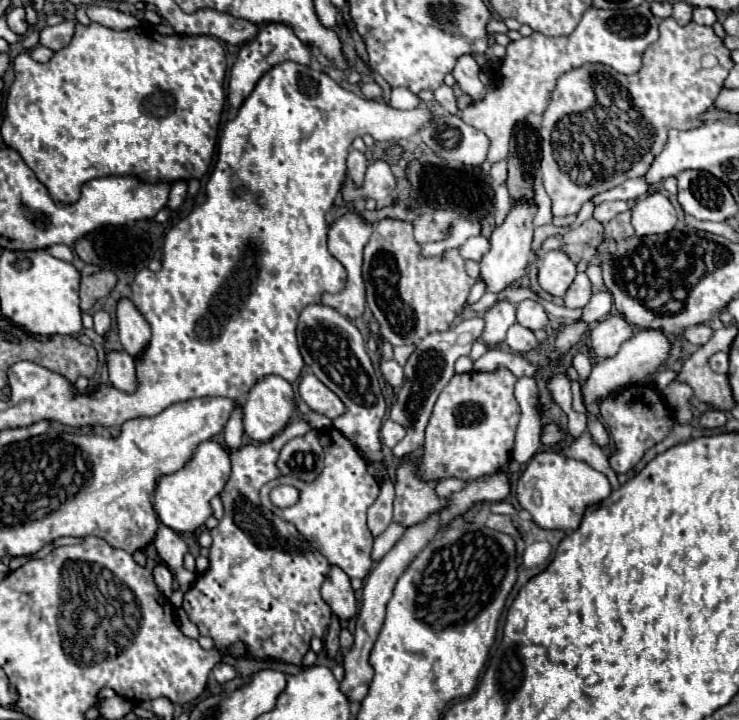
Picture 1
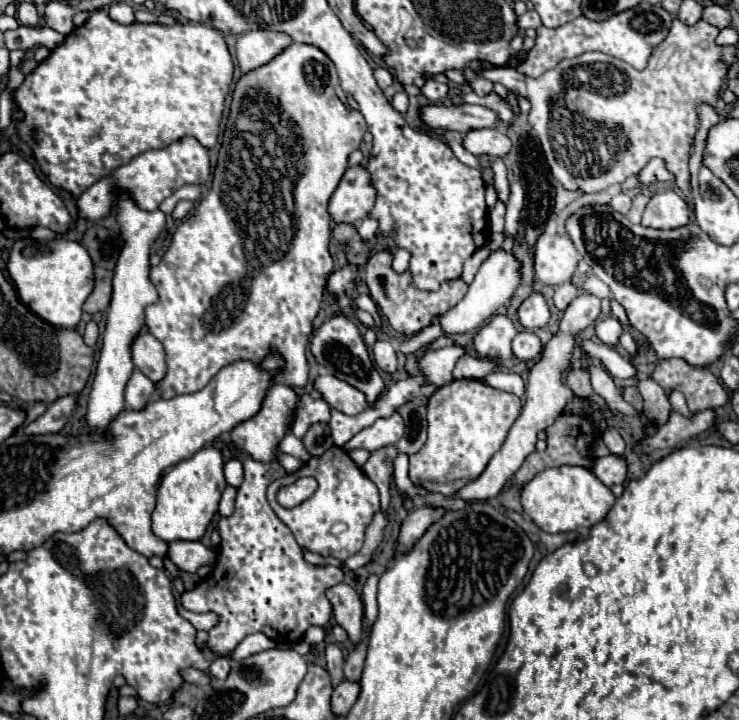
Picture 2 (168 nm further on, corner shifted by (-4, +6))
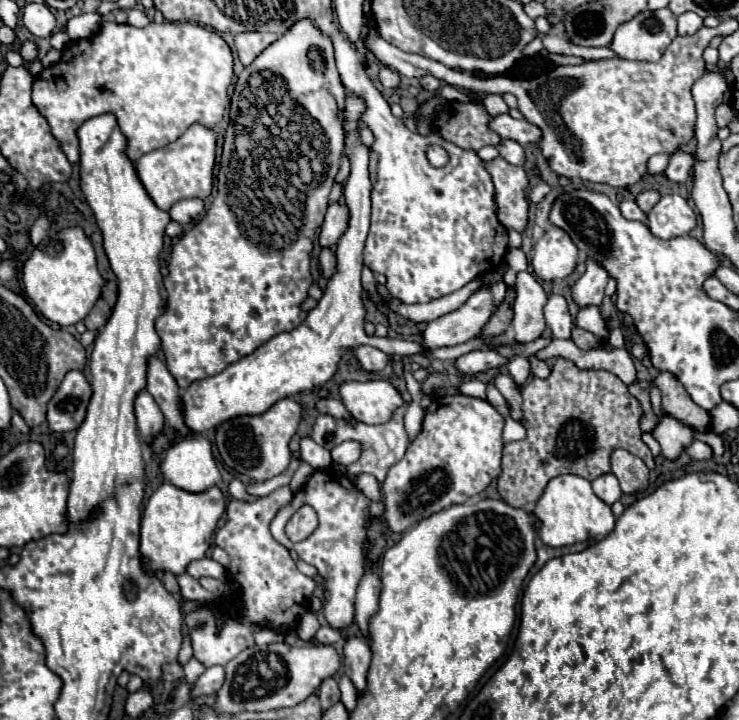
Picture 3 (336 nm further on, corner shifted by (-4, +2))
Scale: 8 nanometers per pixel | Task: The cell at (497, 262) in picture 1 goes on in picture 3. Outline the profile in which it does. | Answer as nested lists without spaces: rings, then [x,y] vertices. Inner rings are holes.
[[[483,289],[469,297],[469,301],[453,311],[447,313],[431,323],[427,323],[423,331],[421,347],[425,351],[433,351],[439,347],[455,347],[479,335],[483,325],[493,315],[493,301],[491,291]]]

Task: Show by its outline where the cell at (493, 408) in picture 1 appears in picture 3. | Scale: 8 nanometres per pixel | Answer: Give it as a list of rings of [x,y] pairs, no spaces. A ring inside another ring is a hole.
[[[455,395],[455,397],[439,397],[433,399],[431,405],[425,409],[423,429],[421,433],[411,441],[409,449],[405,451],[405,457],[393,465],[381,485],[385,513],[383,521],[387,523],[391,533],[403,533],[421,519],[427,519],[429,515],[455,505],[465,503],[467,499],[479,495],[499,473],[501,473],[501,451],[503,451],[503,415],[485,399],[475,399],[467,395]]]

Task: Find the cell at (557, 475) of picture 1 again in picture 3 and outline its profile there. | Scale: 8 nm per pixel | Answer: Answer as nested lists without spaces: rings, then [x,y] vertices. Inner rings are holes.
[[[559,475],[549,481],[545,493],[533,509],[535,517],[541,521],[539,537],[549,547],[565,547],[573,543],[583,543],[589,539],[605,537],[615,527],[615,517],[611,507],[605,505],[591,489],[591,483],[577,475]]]

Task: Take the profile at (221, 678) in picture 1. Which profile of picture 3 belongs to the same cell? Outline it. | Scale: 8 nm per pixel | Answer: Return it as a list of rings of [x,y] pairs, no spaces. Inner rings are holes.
[[[215,665],[215,667],[209,667],[203,675],[199,675],[199,679],[195,681],[195,685],[191,687],[189,691],[189,697],[191,699],[197,699],[201,695],[215,695],[217,689],[221,689],[225,681],[225,669]]]

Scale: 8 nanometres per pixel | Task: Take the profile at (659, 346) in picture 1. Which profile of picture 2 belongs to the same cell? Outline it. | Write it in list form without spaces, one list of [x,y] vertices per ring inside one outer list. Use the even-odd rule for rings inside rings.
[[[625,331],[625,333],[621,335],[621,347],[627,351],[627,355],[629,355],[629,357],[639,355],[639,349],[641,349],[639,341],[637,341],[629,331]]]

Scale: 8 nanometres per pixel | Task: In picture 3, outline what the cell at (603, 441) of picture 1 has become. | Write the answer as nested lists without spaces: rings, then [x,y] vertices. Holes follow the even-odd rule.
[[[615,449],[613,455],[611,455],[611,467],[613,467],[611,469],[613,475],[619,479],[619,485],[621,485],[623,493],[633,495],[637,491],[647,489],[649,469],[639,457],[631,455],[625,449]]]

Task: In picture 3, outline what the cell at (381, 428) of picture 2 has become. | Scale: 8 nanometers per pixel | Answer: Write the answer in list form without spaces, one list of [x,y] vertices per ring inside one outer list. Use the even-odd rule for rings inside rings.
[[[345,441],[335,449],[331,449],[333,463],[337,465],[351,465],[359,459],[359,455],[361,455],[361,445],[357,441]]]

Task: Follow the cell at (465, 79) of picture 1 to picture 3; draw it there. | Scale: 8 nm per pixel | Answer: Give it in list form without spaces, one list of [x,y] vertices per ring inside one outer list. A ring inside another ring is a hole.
[[[487,95],[487,97],[483,99],[483,105],[487,107],[487,111],[489,111],[493,117],[495,117],[495,115],[503,115],[503,113],[509,111],[509,107],[507,107],[507,103],[503,101],[501,95]]]

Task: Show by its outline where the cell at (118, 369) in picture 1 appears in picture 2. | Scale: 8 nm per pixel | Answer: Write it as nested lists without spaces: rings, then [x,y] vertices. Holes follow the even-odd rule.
[[[133,369],[127,385],[125,385],[125,401],[133,407],[133,409],[143,409],[145,403],[149,401],[149,397],[153,395],[155,387],[153,381],[149,381],[149,377],[145,377],[145,373],[141,373],[139,369]]]

